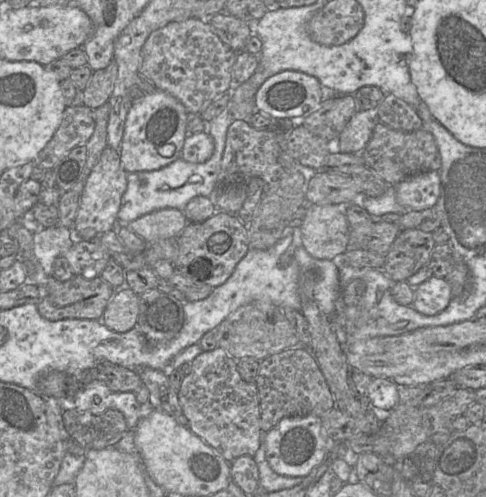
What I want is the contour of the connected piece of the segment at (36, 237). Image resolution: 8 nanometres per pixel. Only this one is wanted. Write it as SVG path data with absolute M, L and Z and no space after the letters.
M29 220L33 233L33 254L37 264L47 276L51 276L54 261L75 242L73 228L54 225L49 228L38 226Z

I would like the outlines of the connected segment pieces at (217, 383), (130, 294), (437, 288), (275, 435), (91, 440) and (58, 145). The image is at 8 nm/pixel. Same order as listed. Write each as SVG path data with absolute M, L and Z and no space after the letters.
M219 346L201 352L191 363L192 370L183 378L178 391L178 400L189 421L189 429L230 464L240 456L254 457L260 447L262 433L259 394L255 383L241 378L237 361Z
M127 286L115 289L103 315L102 323L110 330L124 333L136 326L139 315L139 295Z
M432 275L414 289L412 307L421 314L432 316L443 311L451 298L451 287L446 279Z
M314 414L282 418L265 437L266 459L271 469L283 476L308 475L327 457L327 440L321 425L321 417Z
M109 407L102 414L94 415L78 409L64 409L62 420L69 439L86 451L115 446L128 431L119 410Z
M86 105L66 107L59 127L34 159L34 166L53 170L74 147L86 145L94 129L94 110Z

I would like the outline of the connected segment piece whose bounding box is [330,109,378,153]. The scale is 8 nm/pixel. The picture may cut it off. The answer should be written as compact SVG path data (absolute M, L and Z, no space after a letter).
M376 109L357 110L336 142L330 145L330 153L361 153L371 138L377 121Z

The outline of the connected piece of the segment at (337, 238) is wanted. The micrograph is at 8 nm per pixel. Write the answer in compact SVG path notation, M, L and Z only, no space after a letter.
M308 205L300 230L303 247L315 258L333 261L348 250L351 228L340 205Z

